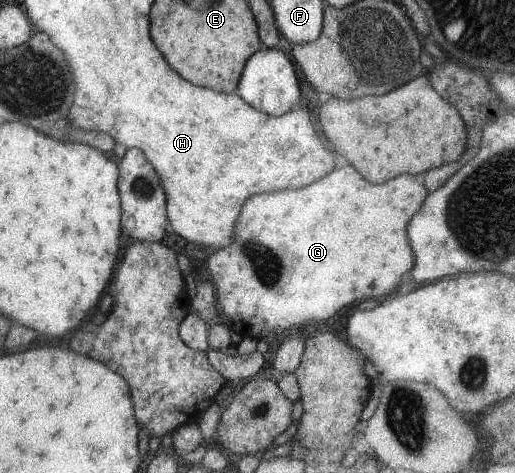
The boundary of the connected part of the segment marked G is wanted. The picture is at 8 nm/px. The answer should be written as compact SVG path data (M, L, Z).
M344 167L298 191L260 193L250 197L234 223L232 241L213 250L206 261L216 287L215 301L226 325L232 325L231 328L240 334L264 340L274 329L288 329L308 322L319 326L350 303L384 297L396 282L400 284L400 278L414 263L406 226L427 192L422 175L398 175L382 185L366 185L356 169Z

